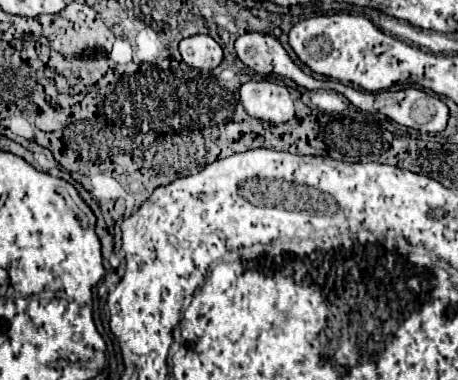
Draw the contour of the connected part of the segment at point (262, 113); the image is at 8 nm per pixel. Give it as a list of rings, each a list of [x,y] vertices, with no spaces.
[[[248,81],[240,87],[240,101],[250,117],[268,123],[286,123],[294,117],[294,103],[284,85],[272,81]]]

